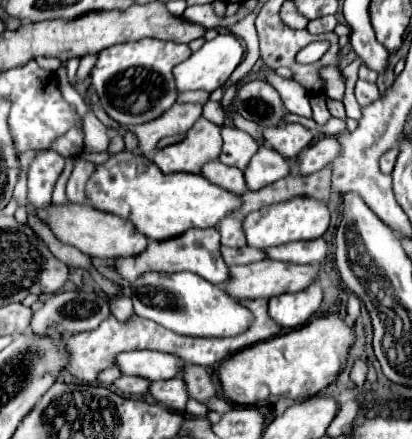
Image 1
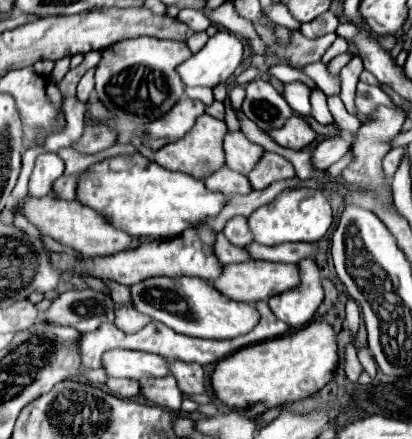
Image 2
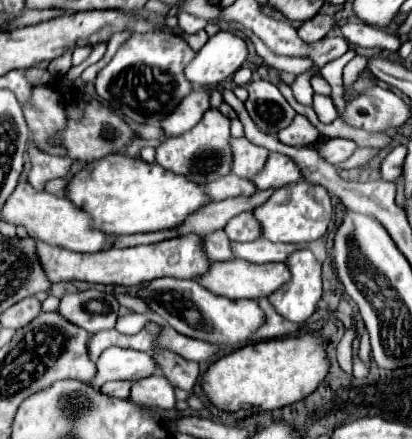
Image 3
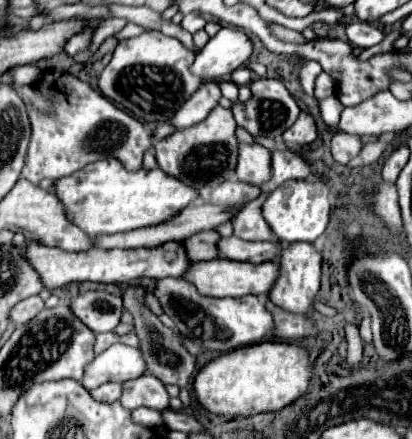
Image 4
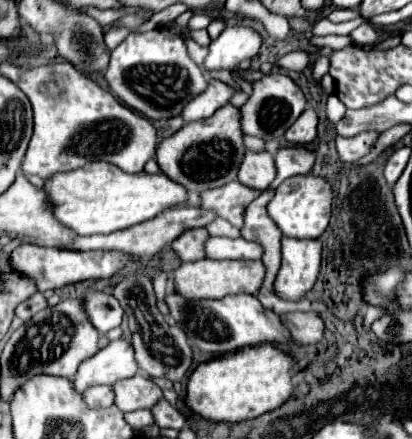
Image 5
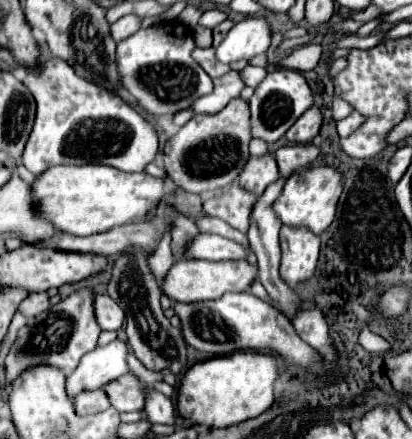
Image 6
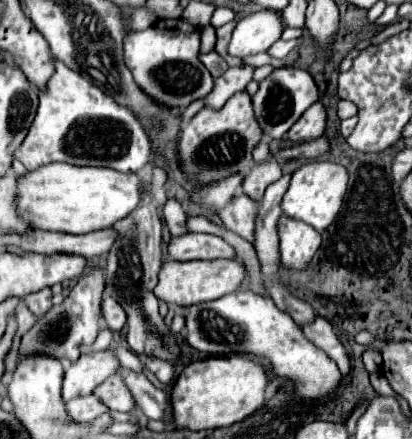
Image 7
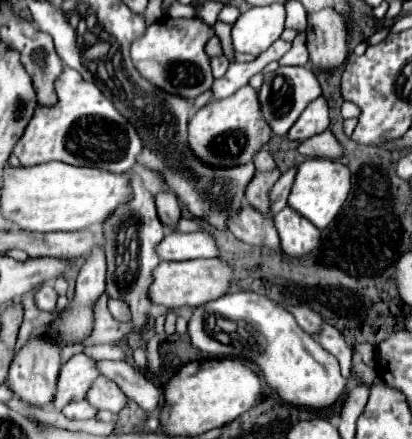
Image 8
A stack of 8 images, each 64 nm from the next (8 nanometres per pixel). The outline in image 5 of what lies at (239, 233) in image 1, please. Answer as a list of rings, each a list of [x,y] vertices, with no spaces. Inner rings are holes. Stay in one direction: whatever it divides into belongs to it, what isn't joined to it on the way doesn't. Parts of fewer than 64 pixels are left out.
[[[268,188],[246,208],[244,228],[242,228],[244,240],[258,242],[264,248],[260,260],[266,268],[264,286],[270,292],[274,292],[274,278],[280,268],[280,238],[282,238],[282,232],[278,232],[276,222],[272,222],[272,218],[266,212],[266,204],[272,200],[272,196],[274,196],[274,188]]]

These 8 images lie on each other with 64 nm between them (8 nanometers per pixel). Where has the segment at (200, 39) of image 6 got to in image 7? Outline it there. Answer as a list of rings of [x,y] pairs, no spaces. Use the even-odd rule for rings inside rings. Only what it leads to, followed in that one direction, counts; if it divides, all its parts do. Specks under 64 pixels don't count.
[[[212,26],[202,28],[202,52],[212,52],[216,46],[216,34]]]

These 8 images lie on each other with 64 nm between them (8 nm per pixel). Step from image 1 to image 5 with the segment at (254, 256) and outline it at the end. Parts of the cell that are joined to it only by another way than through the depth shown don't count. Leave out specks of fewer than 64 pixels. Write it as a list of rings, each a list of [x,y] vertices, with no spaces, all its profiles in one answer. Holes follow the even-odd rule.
[[[188,228],[184,230],[178,240],[170,244],[174,254],[182,262],[192,262],[204,258],[204,240],[208,238],[208,232],[204,228]]]

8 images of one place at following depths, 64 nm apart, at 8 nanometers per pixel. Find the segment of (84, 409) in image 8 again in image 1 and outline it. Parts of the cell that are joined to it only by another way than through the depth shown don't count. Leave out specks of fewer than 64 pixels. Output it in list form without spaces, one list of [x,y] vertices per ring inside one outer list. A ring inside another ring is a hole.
[[[120,376],[118,380],[114,380],[114,386],[118,392],[126,394],[126,396],[144,396],[148,394],[148,380],[138,378],[138,376]]]

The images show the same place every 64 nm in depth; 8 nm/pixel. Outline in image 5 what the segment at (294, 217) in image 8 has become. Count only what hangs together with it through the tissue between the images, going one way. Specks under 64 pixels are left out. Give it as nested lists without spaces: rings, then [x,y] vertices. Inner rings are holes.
[[[282,236],[282,266],[276,276],[276,294],[284,300],[300,300],[312,290],[320,272],[320,240]]]

